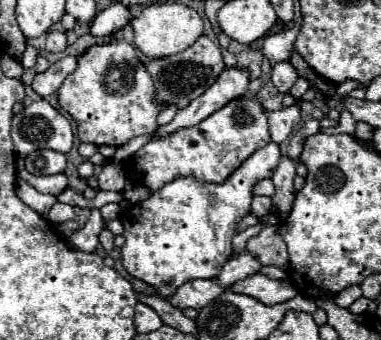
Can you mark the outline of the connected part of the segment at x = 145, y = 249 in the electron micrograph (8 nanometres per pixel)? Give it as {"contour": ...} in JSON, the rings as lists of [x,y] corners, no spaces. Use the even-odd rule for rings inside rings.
{"contour":[[[269,142],[249,156],[221,186],[203,184],[195,178],[177,178],[153,192],[139,208],[135,204],[125,212],[125,218],[121,218],[125,226],[125,246],[121,248],[125,270],[155,286],[163,296],[171,296],[189,280],[217,278],[223,264],[229,260],[235,224],[251,210],[251,188],[259,180],[273,176],[279,158],[279,146]]]}

